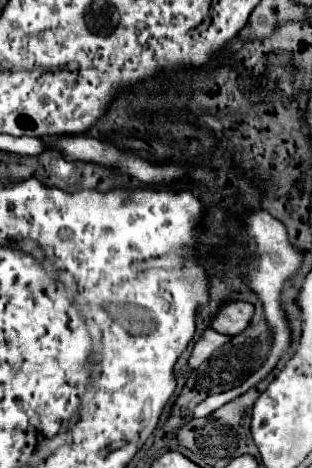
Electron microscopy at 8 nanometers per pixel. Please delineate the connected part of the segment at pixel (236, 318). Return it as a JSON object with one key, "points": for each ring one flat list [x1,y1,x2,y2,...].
{"points":[[242,301,230,303,218,311,216,319,212,319,212,329,230,337,240,335,248,327,252,315,254,315,252,303,242,303]]}

